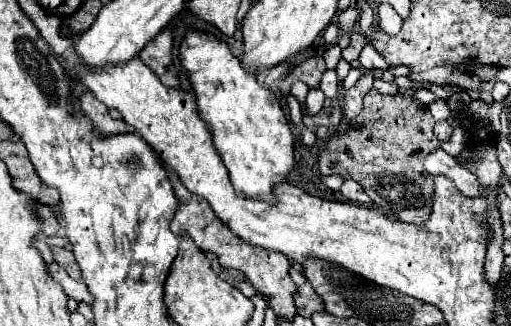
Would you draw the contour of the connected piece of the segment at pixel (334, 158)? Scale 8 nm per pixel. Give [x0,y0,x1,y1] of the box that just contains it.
[320,89,438,211]

